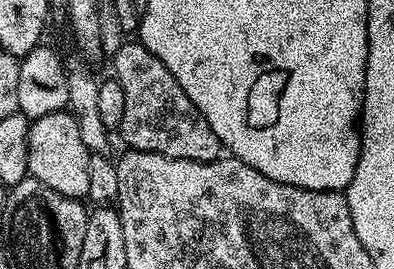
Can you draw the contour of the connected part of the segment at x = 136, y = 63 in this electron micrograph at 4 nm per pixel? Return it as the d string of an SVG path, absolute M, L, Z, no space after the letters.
M125 42L110 64L114 78L122 86L126 97L126 111L118 135L128 143L129 149L137 152L157 152L170 158L186 158L194 162L210 162L221 159L222 145L218 134L210 130L210 122L186 98L186 90L178 86L174 74L146 46L139 42Z

